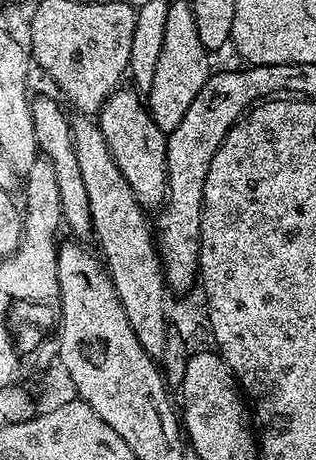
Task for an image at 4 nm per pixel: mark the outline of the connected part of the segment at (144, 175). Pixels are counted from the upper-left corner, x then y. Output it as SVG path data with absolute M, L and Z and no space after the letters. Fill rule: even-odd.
M119 86L97 112L96 124L103 133L111 157L124 175L124 181L128 181L132 193L138 198L138 204L147 213L157 212L168 195L168 135L158 128L156 121L152 121L143 96L129 86Z

